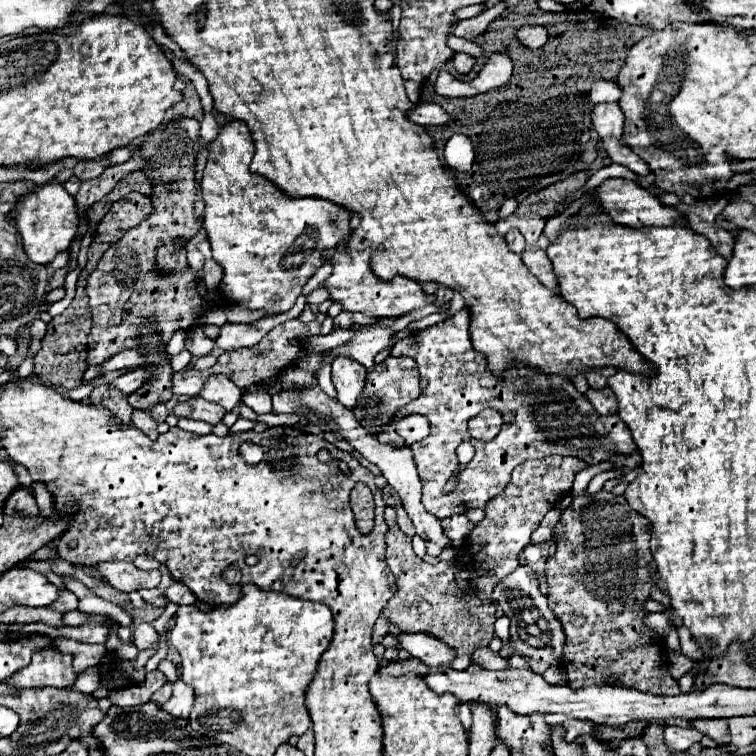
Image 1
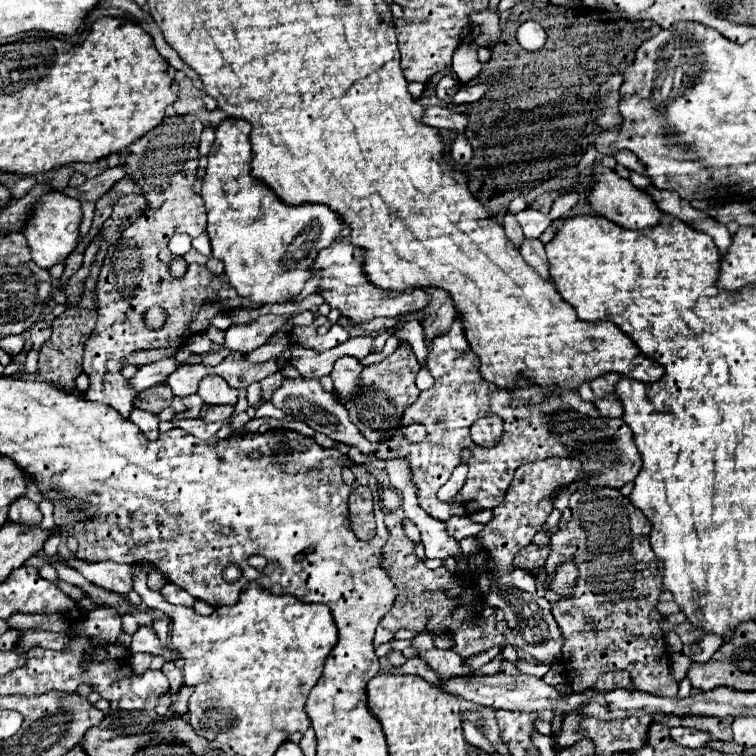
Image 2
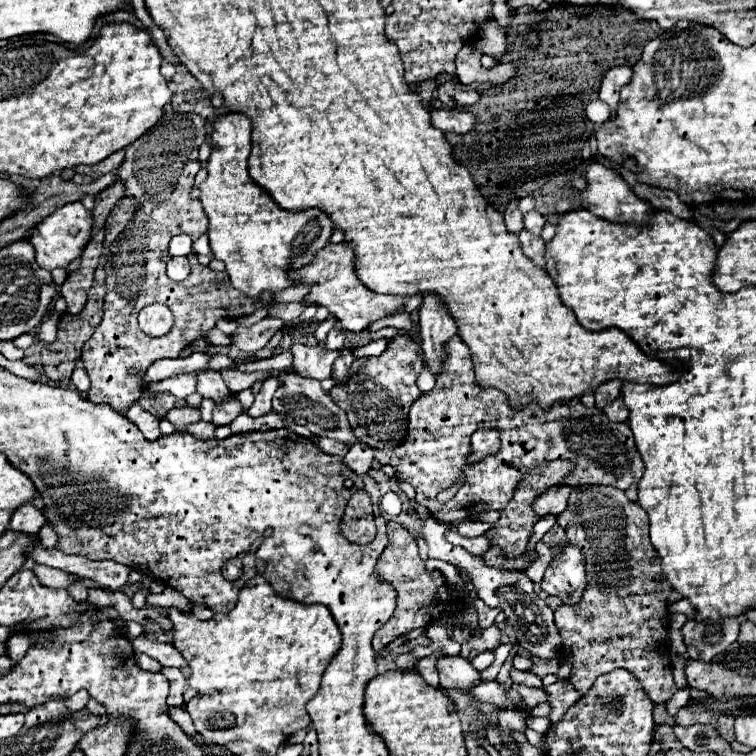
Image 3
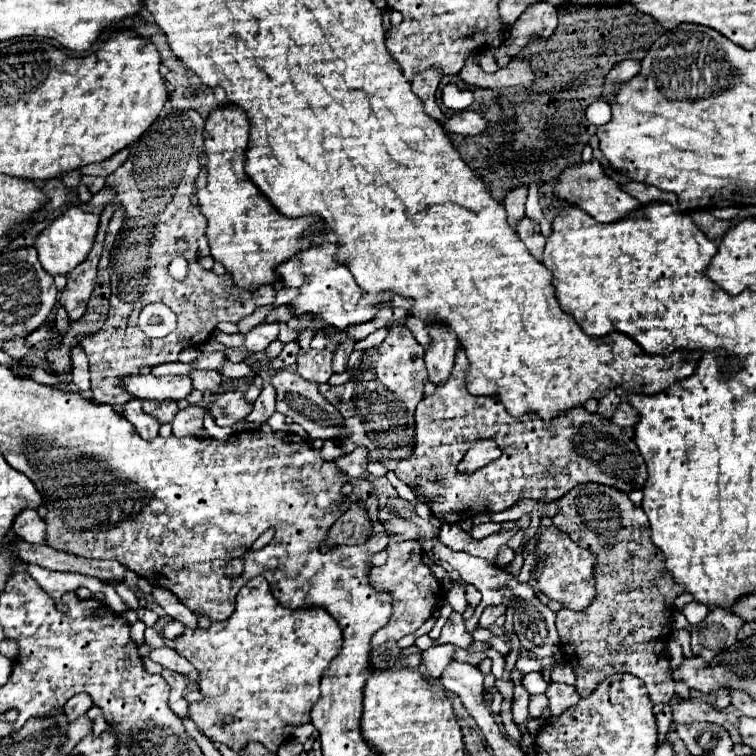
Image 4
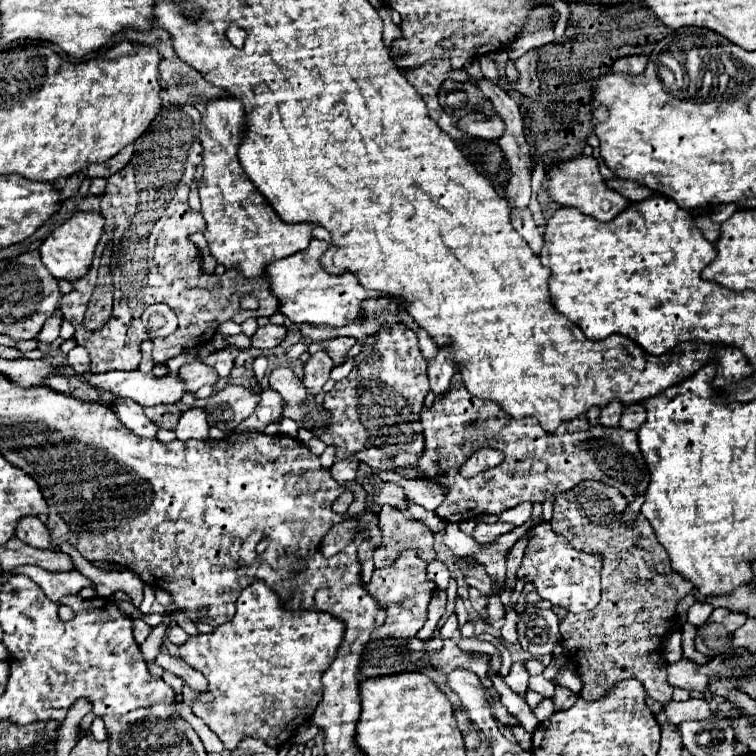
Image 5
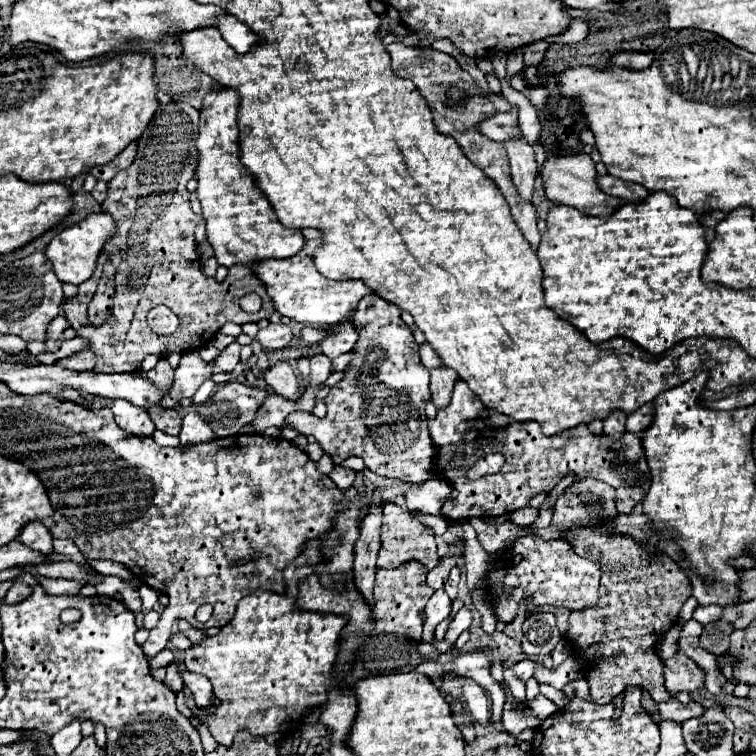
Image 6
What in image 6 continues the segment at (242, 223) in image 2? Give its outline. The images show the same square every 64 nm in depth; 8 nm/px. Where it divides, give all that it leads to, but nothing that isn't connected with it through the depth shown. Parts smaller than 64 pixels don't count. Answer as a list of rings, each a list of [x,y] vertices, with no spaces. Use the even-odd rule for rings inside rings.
[[[218,90],[208,92],[204,96],[204,102],[208,104],[200,108],[200,130],[196,140],[196,150],[200,152],[198,166],[196,166],[196,180],[198,180],[198,200],[202,204],[202,218],[206,220],[206,236],[216,252],[216,260],[222,266],[232,264],[246,264],[252,266],[256,260],[268,260],[268,258],[290,258],[298,254],[304,246],[304,236],[298,230],[284,228],[268,202],[268,198],[262,194],[262,190],[256,186],[254,176],[240,164],[240,132],[238,132],[238,104],[240,96],[234,90]]]

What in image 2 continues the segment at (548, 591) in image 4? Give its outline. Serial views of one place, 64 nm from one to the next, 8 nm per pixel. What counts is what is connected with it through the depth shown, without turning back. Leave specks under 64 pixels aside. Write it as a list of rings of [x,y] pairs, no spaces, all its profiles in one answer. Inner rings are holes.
[[[564,562],[556,572],[554,576],[548,576],[546,584],[550,590],[554,590],[556,594],[564,596],[564,598],[570,598],[574,596],[574,586],[578,582],[578,568],[574,562]]]

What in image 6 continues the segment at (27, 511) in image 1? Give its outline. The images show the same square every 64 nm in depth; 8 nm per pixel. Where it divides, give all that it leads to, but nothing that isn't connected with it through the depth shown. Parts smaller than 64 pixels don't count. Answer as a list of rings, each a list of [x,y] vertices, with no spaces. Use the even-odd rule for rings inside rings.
[[[32,522],[28,526],[24,526],[22,534],[20,534],[20,542],[26,544],[28,548],[40,552],[40,554],[54,554],[54,548],[52,548],[52,534],[50,530],[42,524],[42,522]]]

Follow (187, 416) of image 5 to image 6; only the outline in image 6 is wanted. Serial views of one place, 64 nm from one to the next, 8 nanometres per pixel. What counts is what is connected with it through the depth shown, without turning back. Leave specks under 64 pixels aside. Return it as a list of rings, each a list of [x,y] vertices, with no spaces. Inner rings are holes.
[[[188,412],[182,422],[182,432],[180,432],[180,444],[190,446],[190,444],[202,444],[214,440],[214,432],[204,424],[204,420],[196,412]]]

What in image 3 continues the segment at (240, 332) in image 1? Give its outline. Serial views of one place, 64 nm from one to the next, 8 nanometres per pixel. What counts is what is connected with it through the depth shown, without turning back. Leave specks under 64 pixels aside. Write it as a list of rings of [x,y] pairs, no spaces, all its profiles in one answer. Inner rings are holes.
[[[264,318],[260,320],[258,324],[250,326],[250,328],[244,328],[240,326],[238,332],[234,334],[234,342],[232,346],[236,346],[238,350],[244,350],[244,352],[258,352],[260,348],[264,348],[268,344],[268,340],[284,326],[282,320],[278,318]]]

